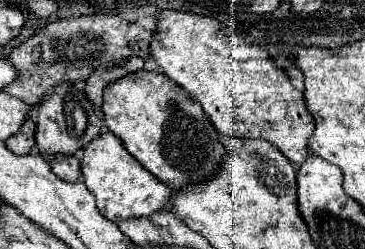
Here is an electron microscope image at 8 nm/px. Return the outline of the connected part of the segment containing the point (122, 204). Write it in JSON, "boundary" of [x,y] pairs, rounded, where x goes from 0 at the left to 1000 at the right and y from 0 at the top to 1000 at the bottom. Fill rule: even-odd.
{"boundary":[[[307,530],[263,546],[225,602],[219,659],[230,739],[258,779],[274,859],[296,884],[323,892],[367,867],[411,867],[416,851],[444,843],[471,787],[471,763],[455,739],[444,739],[422,699],[411,699]]]}

